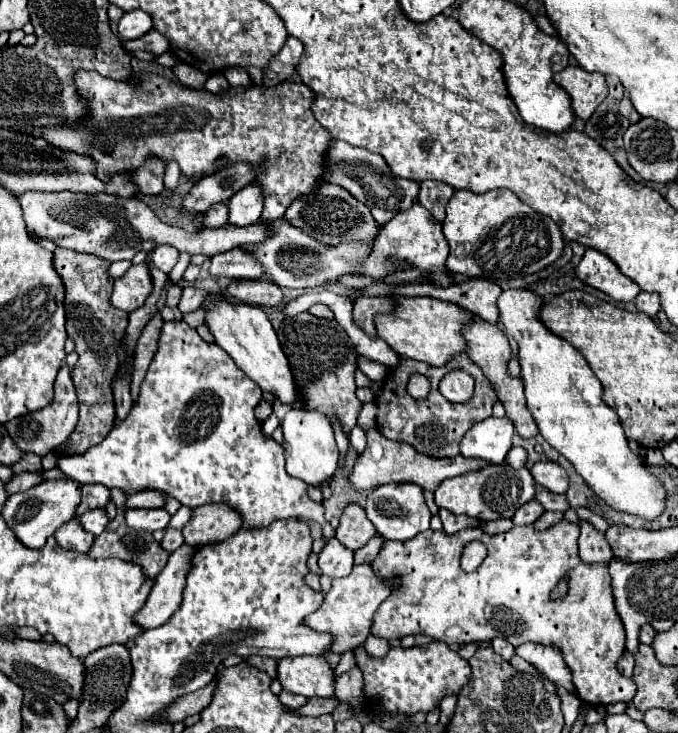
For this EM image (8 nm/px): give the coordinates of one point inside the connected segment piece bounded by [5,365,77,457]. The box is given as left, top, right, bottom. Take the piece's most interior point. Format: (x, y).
(41, 432)

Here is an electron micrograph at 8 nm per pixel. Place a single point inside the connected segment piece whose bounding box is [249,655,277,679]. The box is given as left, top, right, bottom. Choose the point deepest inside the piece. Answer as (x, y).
(265, 664)

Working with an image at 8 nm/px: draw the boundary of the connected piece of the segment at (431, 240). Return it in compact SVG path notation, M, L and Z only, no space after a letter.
M415 205L407 211L401 211L399 215L395 215L389 223L385 223L373 243L373 251L371 255L361 263L361 275L379 279L379 277L387 277L393 275L397 271L397 265L409 265L411 269L421 269L427 271L433 285L435 287L451 287L455 285L449 269L445 267L449 255L449 243L441 231L441 223L435 221L435 217L423 207L423 205Z

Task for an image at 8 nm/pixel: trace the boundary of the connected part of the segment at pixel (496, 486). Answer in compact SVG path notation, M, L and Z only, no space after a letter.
M501 463L501 465L487 465L479 471L469 471L461 477L443 481L435 491L435 503L443 509L449 509L455 515L463 513L479 521L495 521L501 517L511 519L521 505L535 499L535 493L537 493L535 481L527 467L513 469Z

